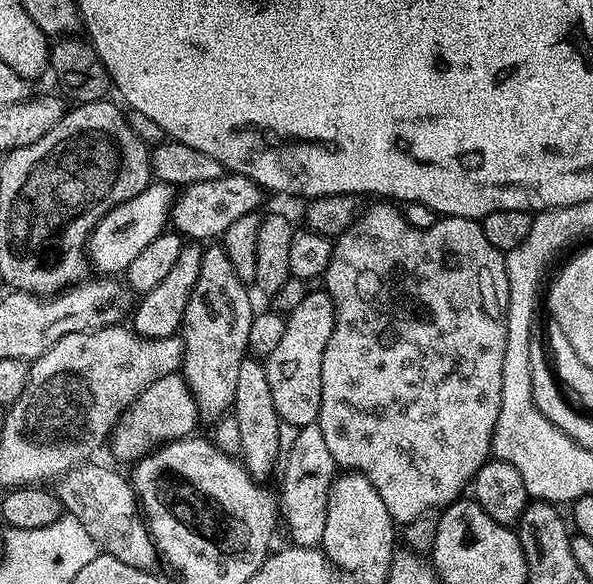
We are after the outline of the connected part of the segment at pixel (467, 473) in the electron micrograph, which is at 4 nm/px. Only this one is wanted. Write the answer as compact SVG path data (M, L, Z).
M372 202L372 204L363 209L357 216L356 220L340 236L335 237L332 246L332 257L328 263L328 268L322 277L322 284L330 294L330 298L336 307L336 321L334 322L334 334L330 334L330 342L326 342L326 354L322 354L322 406L320 407L319 426L322 434L326 437L326 447L329 448L330 454L334 454L334 462L344 470L360 472L382 494L382 502L390 510L393 520L397 525L403 526L418 518L418 514L426 514L433 510L443 510L455 500L461 499L460 492L469 487L472 479L478 474L478 470L492 456L492 435L494 426L498 426L498 410L502 410L502 358L506 358L506 322L508 321L508 279L506 278L506 262L504 261L505 253L498 251L494 246L490 246L489 239L484 233L484 226L480 220L471 220L470 218L458 218L457 216L445 216L439 218L434 226L429 229L416 229L407 221L405 213L401 211L395 203L392 202Z

